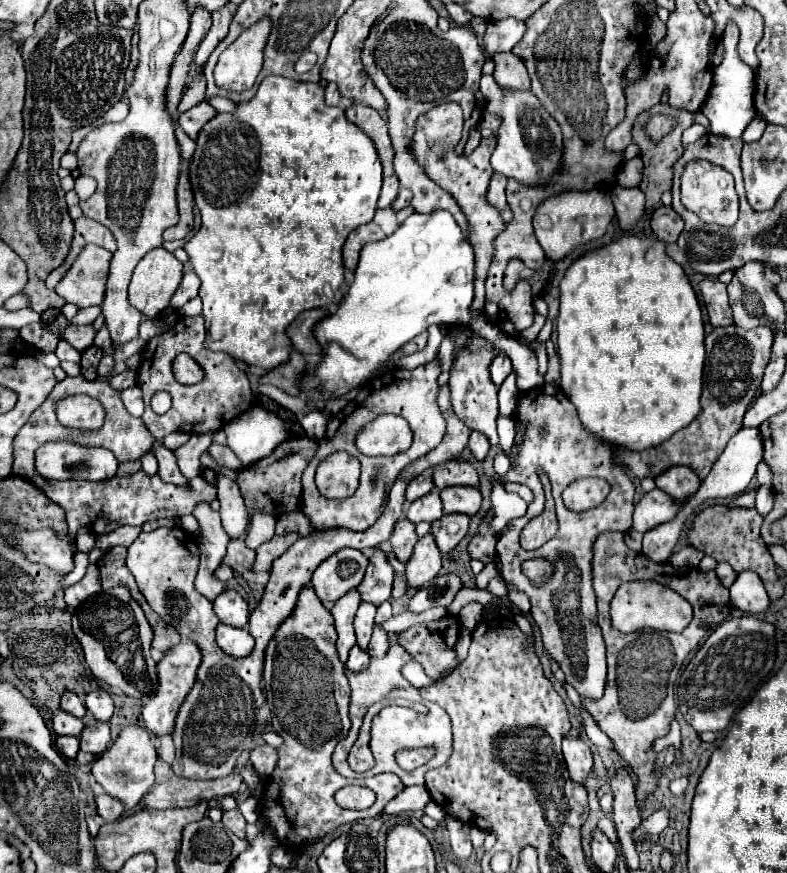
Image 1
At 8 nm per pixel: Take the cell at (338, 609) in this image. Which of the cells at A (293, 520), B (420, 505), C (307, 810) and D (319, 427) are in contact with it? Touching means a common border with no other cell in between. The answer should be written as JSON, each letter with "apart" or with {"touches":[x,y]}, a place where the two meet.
{"A":"apart","B":"apart","C":{"touches":[337,636]},"D":"apart"}

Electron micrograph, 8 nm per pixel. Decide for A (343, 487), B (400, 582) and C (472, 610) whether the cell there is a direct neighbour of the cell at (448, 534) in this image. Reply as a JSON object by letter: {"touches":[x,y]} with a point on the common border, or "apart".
{"A":"apart","B":"apart","C":"apart"}

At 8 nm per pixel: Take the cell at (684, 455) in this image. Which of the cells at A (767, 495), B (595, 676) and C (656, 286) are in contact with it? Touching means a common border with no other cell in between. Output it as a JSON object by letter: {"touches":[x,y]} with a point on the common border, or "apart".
{"A":"apart","B":{"touches":[625,468]},"C":{"touches":[692,420]}}

